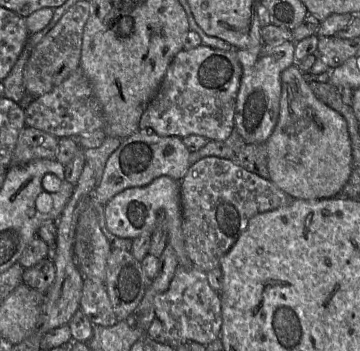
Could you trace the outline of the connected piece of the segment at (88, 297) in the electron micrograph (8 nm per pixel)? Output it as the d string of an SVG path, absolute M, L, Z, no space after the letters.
M99 279L83 280L80 309L92 325L110 327L118 322L104 282Z

